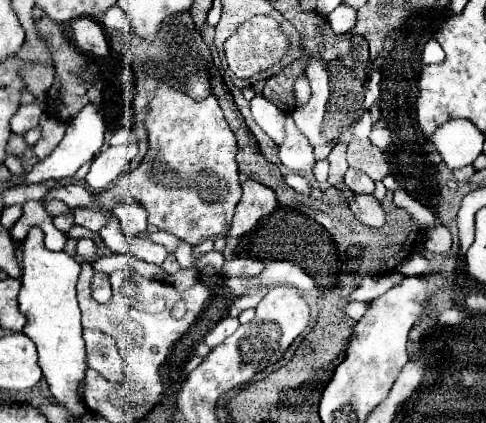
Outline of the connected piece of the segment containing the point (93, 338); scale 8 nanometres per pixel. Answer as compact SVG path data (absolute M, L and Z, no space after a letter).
M84 329L84 341L88 351L88 367L102 373L108 381L120 381L124 361L116 351L114 339L98 329Z

